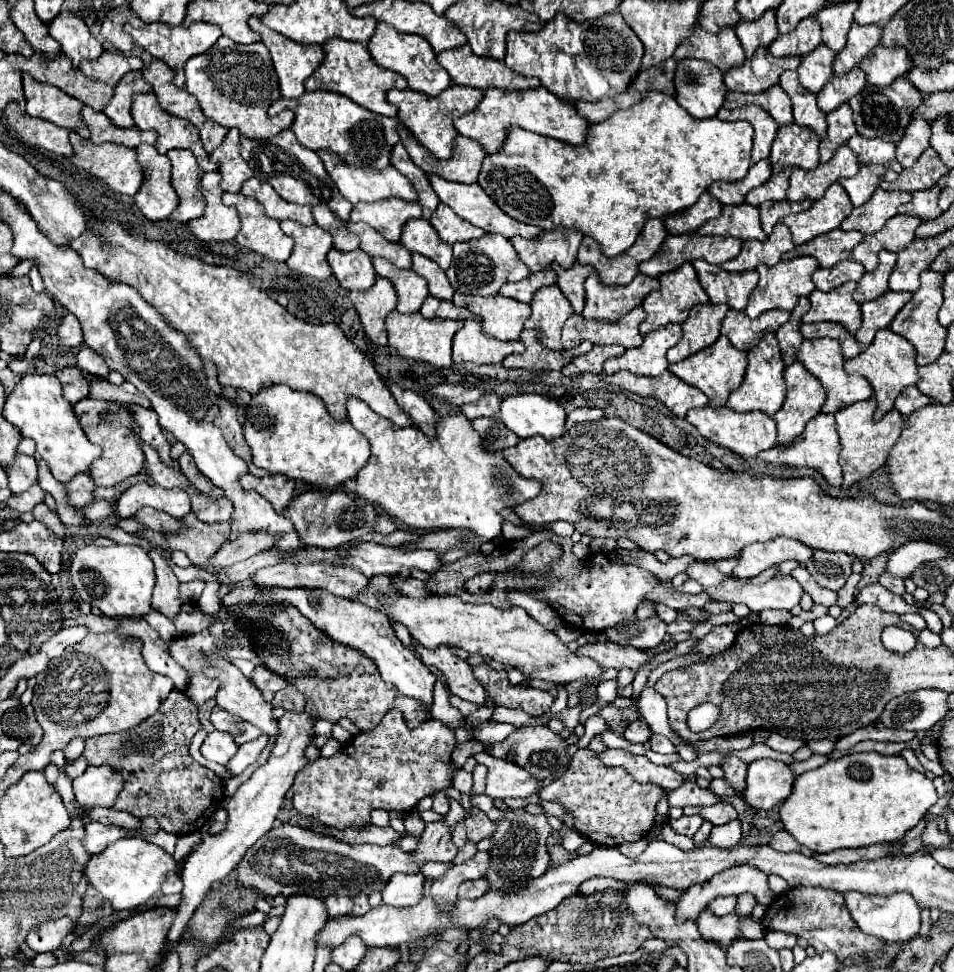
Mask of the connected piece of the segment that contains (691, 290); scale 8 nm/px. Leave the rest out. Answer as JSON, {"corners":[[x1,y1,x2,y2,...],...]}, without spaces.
{"corners":[[690,262,682,264,680,268,672,270,672,272,666,272,660,276,660,290,652,292,646,296,646,300,642,302,642,308,646,310,646,320,640,324,640,334,648,334,660,326,666,326,670,322,674,324,682,324,686,318,688,318,688,310,696,304,706,304,708,302,708,296,706,292,702,290,700,282,698,282,698,276,696,276,696,270]]}

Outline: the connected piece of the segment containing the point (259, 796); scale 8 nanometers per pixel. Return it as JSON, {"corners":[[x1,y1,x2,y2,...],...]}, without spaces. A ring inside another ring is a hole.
{"corners":[[286,712,280,720,280,734,272,746,272,752,270,752,270,758,264,766,260,766,248,782,244,782,236,794,232,798,228,798,226,802,226,812,228,812,228,824,226,828,216,834,216,836,204,836,202,838,202,844,190,852,182,864,182,884,184,884,184,890,182,890,182,900,180,904,176,906,176,920,174,924,170,926,168,930,168,936,166,936,166,954,178,944,178,940,182,938,184,930,186,930,186,924,188,920,192,918,192,914,196,912,196,908,200,906,200,902,204,900,206,892,210,890,210,886,218,880,224,880,228,878,228,874,238,866,238,862,242,860,242,856,246,854,246,850,258,840,262,838,270,828,272,828,272,822,276,820,276,814,282,806,282,800,286,796,286,792,290,790,290,786,294,784,294,776,296,772,306,766,306,758,304,758,304,748,310,744,310,734,314,732,312,730,312,724,314,720,306,714,306,712]]}

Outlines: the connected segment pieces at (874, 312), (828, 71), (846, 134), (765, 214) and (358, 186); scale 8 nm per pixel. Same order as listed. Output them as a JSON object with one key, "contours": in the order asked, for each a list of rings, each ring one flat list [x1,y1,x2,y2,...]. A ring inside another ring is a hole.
{"contours":[[[888,290,880,298,862,304,862,326,856,332,856,340,866,348,880,328,888,328,898,310,910,300,908,292]],[[822,44,810,54,804,54,798,66,800,82,812,92,820,92,820,88,834,76,834,70,832,70,834,56,836,52,828,50,828,46,822,46]],[[848,104,838,106,838,110,832,110,832,114,826,114,826,120,828,120,828,132,820,142,820,162,828,162,836,152,836,148,848,142,848,138,856,134,852,110]],[[780,200,780,202,764,202,760,206,760,220,762,220,762,228,766,234,772,232,774,224,780,222,784,216,794,214,794,212,802,212,806,208,810,208,812,202,804,200,804,202,788,202,788,200]],[[318,150,316,152,320,156,320,160,326,166,326,172,330,174,330,178,334,180,334,184,338,186,338,190,352,202,378,202,378,200,386,200,392,196,404,198,406,202,414,202,416,200,416,190,414,186,408,182,408,178,404,178,396,168,388,166,384,170,368,170,368,168,354,168,354,166,346,166,346,162,338,156,332,154,328,150]]]}

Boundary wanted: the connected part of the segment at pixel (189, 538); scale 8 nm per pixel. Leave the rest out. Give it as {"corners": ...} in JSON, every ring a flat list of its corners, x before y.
{"corners":[[192,512,186,518,182,518,182,522,186,524,184,530,180,530,176,534,166,534,168,550,170,552,182,550,196,566,200,566,212,574,220,574,222,568,212,566,208,560,228,540,230,522,216,522,216,524,202,522,202,530,200,530,200,526,196,524,198,520]]}

